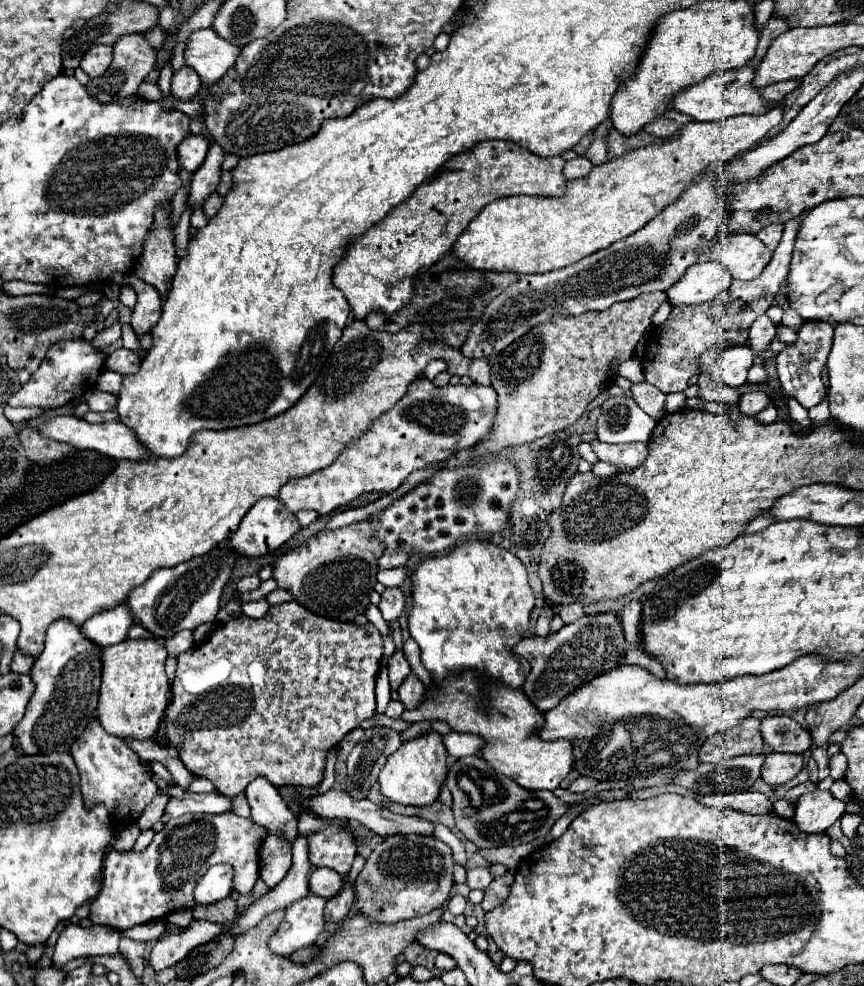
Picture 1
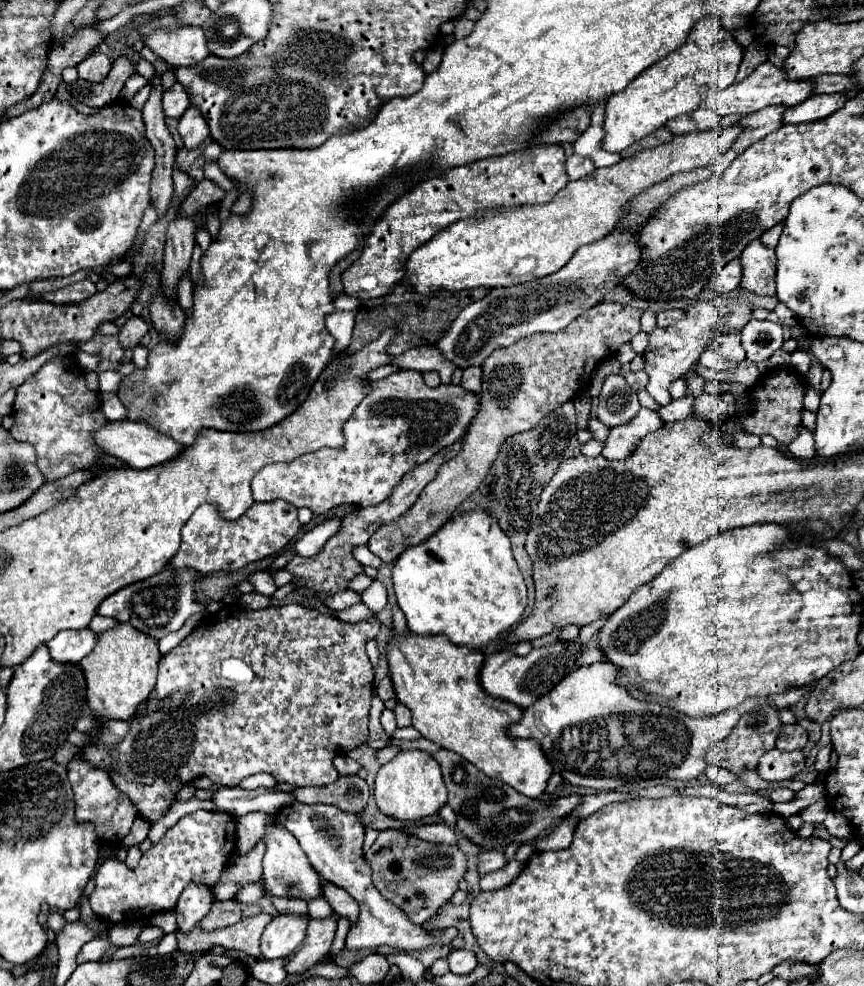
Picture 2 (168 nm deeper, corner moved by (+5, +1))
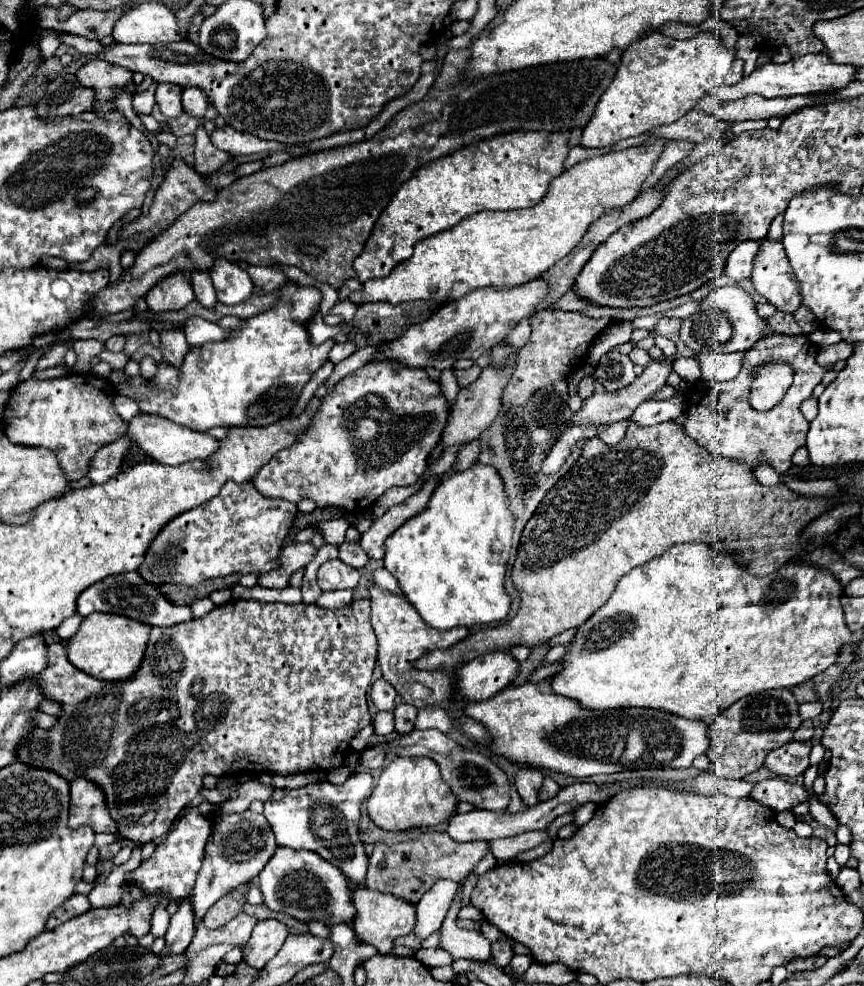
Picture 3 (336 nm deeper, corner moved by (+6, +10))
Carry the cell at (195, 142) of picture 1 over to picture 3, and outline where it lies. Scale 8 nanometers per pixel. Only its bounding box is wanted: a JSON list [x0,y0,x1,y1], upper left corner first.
[183,89,209,119]

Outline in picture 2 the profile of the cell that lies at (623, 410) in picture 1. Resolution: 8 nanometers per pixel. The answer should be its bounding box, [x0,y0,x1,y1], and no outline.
[598,374,640,428]

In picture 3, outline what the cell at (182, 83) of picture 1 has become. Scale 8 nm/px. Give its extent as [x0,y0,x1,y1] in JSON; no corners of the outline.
[155,83,181,119]

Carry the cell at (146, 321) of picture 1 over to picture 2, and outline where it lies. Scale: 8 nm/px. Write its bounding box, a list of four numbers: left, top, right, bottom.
[118,316,148,350]

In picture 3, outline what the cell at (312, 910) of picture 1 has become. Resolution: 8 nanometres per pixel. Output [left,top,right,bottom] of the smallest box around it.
[243,919,289,969]

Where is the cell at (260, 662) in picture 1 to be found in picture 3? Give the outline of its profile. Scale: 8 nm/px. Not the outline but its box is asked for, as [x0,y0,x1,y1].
[19,599,377,845]

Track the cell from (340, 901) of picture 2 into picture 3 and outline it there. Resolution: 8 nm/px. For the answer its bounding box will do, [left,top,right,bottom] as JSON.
[351,887,415,953]

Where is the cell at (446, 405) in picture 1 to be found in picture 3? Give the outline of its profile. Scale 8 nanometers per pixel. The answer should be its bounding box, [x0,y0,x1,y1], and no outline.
[253,361,451,515]

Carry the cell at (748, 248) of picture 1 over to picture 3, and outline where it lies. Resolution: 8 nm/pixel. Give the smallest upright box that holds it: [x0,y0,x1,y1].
[751,237,799,313]

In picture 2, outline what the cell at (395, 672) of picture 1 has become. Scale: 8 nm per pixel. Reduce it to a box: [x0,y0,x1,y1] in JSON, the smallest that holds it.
[376,676,396,700]

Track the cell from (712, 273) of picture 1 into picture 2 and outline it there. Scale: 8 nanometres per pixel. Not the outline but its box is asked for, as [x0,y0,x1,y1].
[708,258,742,294]

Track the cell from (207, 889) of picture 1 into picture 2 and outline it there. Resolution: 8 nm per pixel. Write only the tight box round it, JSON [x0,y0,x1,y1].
[176,884,214,934]

